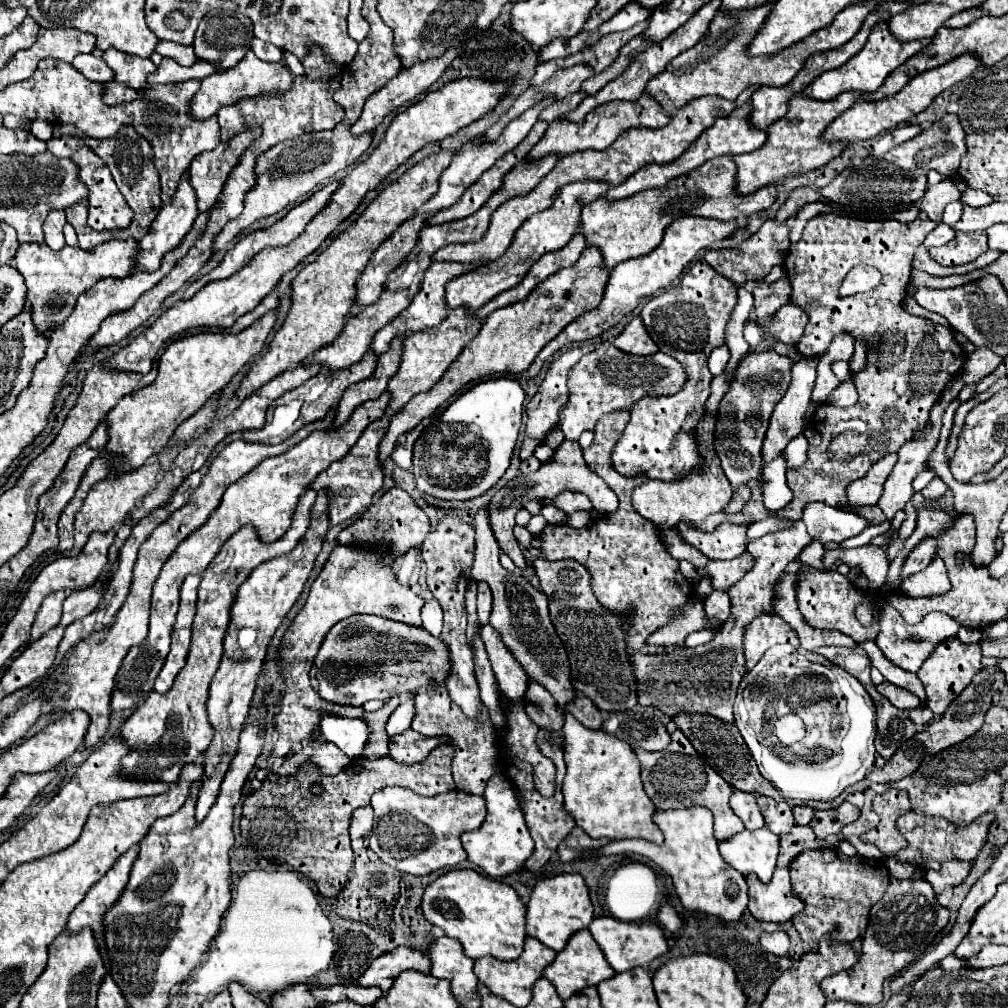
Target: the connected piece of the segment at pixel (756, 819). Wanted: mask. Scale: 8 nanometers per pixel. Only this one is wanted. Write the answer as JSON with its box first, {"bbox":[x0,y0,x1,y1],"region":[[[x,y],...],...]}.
{"bbox":[731,792,765,830],"region":[[[735,792],[731,796],[731,808],[733,812],[743,820],[747,830],[759,830],[765,826],[765,820],[757,808],[757,796],[747,792]]]}

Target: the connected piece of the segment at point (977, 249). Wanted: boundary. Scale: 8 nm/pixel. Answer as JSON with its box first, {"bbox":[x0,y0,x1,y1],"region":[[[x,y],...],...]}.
{"bbox":[933,232,988,264],"region":[[[957,232],[955,240],[941,248],[933,248],[933,258],[943,264],[967,264],[988,250],[985,232]]]}

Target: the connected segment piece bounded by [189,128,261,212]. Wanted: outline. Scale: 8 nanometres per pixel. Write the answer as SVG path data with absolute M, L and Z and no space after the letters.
M261 128L245 130L239 136L233 136L229 144L218 144L211 151L201 152L201 156L193 160L189 168L189 176L197 192L199 212L209 210L217 202L231 168L239 162L243 150L259 136L261 136Z

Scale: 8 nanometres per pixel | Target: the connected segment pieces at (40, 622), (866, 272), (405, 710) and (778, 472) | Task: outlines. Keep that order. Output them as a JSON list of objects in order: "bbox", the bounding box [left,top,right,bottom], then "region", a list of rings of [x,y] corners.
[{"bbox":[31,590,65,642],"region":[[[63,590],[53,592],[43,600],[43,604],[41,604],[41,608],[39,608],[37,616],[35,616],[33,628],[31,628],[31,642],[39,640],[45,632],[49,632],[61,620],[63,600],[65,600],[65,592]]]},{"bbox":[841,266,881,294],"region":[[[855,266],[841,284],[841,294],[859,294],[869,292],[881,282],[881,274],[871,266]]]},{"bbox":[385,700,415,736],"region":[[[405,700],[397,706],[397,710],[389,716],[387,724],[385,724],[385,730],[387,730],[387,736],[397,736],[405,730],[409,730],[411,726],[411,720],[415,716],[415,706],[413,706],[413,700]]]},{"bbox":[759,456,793,512],"region":[[[777,456],[773,462],[765,464],[761,470],[761,480],[759,480],[761,492],[763,492],[763,506],[769,512],[779,512],[793,500],[793,492],[787,486],[785,478],[785,460],[783,456]]]}]

